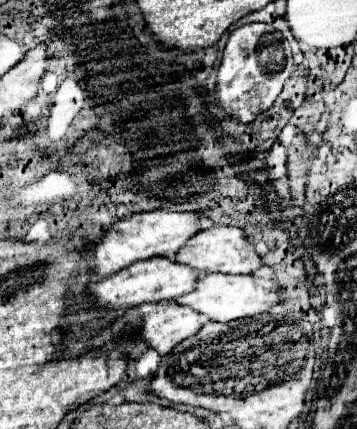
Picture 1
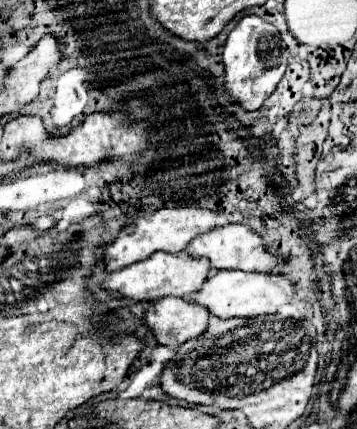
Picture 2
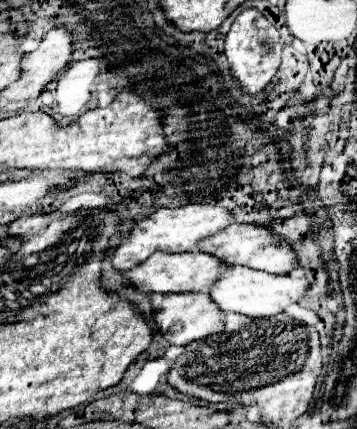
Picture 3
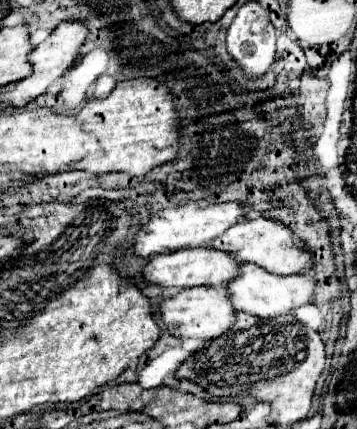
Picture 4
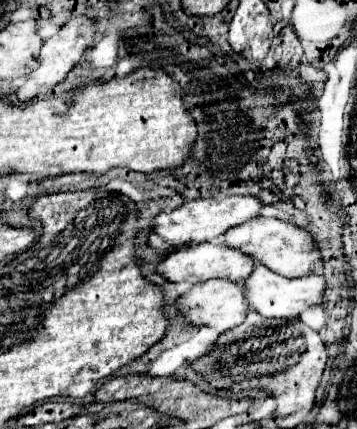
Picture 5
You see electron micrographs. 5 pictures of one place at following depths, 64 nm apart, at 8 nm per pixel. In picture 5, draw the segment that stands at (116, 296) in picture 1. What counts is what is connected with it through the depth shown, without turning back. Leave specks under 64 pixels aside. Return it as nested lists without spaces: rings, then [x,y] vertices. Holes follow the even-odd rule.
[[[204,242],[204,244],[198,244],[198,246],[188,246],[188,248],[170,252],[166,256],[166,260],[158,266],[156,272],[164,274],[164,278],[172,280],[172,282],[192,282],[192,284],[198,284],[198,282],[206,282],[210,278],[244,280],[244,278],[250,276],[254,266],[256,266],[256,260],[252,260],[252,256],[244,256],[242,252],[236,252],[236,250],[232,250],[228,246],[222,246],[222,244]]]

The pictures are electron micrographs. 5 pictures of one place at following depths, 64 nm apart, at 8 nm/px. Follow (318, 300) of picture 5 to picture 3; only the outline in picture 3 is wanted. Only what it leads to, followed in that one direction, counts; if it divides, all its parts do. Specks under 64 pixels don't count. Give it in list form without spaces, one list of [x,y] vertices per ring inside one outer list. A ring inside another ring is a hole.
[[[236,266],[236,268],[228,268],[228,272],[224,272],[224,276],[208,292],[224,312],[238,312],[250,318],[272,318],[282,310],[286,310],[288,304],[302,300],[308,288],[310,284],[304,276],[292,276],[292,274],[276,276],[254,268]]]

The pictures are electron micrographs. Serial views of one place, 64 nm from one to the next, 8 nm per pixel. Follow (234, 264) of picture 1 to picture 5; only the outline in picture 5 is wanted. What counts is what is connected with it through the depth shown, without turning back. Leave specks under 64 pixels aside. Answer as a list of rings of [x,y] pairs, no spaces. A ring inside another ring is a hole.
[[[256,218],[248,220],[246,224],[240,224],[236,228],[230,228],[226,232],[226,246],[238,248],[244,254],[254,256],[258,262],[268,266],[280,276],[288,278],[300,278],[308,274],[324,274],[324,260],[318,244],[314,242],[312,234],[300,226],[280,222],[276,218]]]

